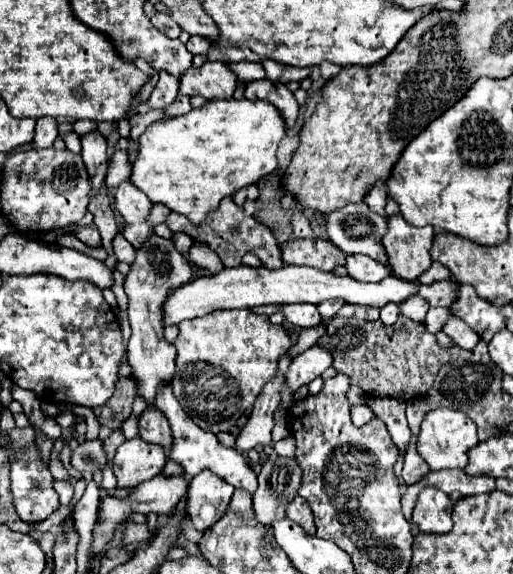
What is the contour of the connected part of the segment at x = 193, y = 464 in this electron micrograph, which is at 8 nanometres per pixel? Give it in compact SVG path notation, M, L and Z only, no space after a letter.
M165 386L165 390L161 390L161 402L157 402L157 408L167 416L171 430L173 430L173 450L171 450L171 458L177 460L183 466L183 474L187 478L187 482L197 476L201 470L211 470L213 474L217 474L219 478L223 478L225 482L229 482L235 488L243 488L249 494L255 494L257 488L257 474L251 470L251 466L247 464L247 460L235 450L235 448L225 448L217 436L213 432L205 432L201 430L179 406L177 398L171 392L171 386Z

